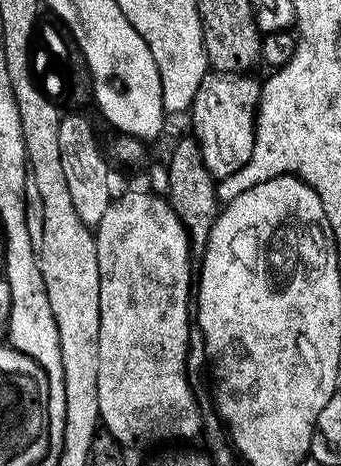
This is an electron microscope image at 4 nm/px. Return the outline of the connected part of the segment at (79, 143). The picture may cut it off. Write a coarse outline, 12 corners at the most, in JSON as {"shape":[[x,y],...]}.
{"shape":[[64,113],[57,140],[86,226],[109,208],[111,166],[90,120]]}

